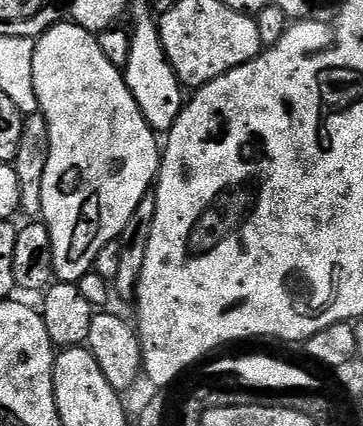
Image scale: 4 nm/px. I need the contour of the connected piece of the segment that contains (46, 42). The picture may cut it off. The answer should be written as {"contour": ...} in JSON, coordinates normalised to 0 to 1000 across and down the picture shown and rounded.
{"contour":[[[196,49],[160,52],[96,94],[91,185],[94,214],[102,218],[105,246],[110,249],[107,268],[118,270],[127,293],[138,303],[138,369],[127,378],[127,406],[116,406],[116,491],[110,505],[138,547],[138,575],[149,594],[143,641],[168,664],[218,667],[220,655],[237,650],[262,629],[270,594],[281,594],[281,585],[292,585],[298,570],[328,563],[331,552],[347,538],[347,519],[358,519],[358,509],[369,509],[369,491],[380,491],[391,462],[402,462],[402,453],[421,446],[441,406],[446,336],[433,312],[419,305],[416,293],[394,279],[391,261],[361,223],[350,190],[342,188],[339,164],[303,148],[300,136],[281,120],[267,85],[251,73],[226,68],[212,54]]]}

